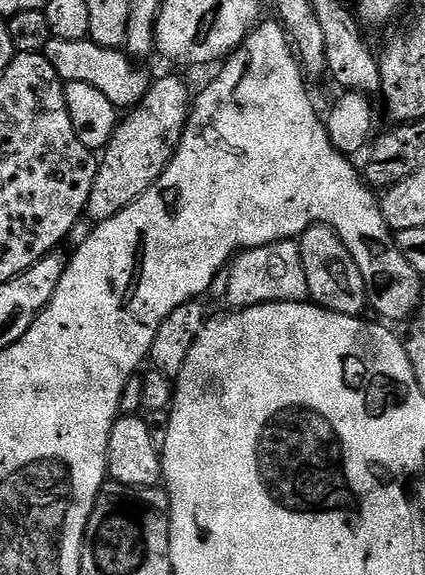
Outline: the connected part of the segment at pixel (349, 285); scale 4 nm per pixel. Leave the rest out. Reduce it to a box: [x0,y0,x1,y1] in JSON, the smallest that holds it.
[298,225,368,317]

